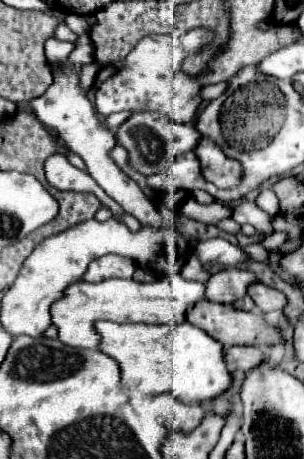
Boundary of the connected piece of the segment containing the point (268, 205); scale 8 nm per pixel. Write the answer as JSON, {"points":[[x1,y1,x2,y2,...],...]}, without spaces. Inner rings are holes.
{"points":[[269,188,261,190,259,196,255,198,255,202,257,202,257,206,261,206,261,210,265,210,271,218,275,218,275,216,279,214,279,200,277,200,277,196,275,196]]}

